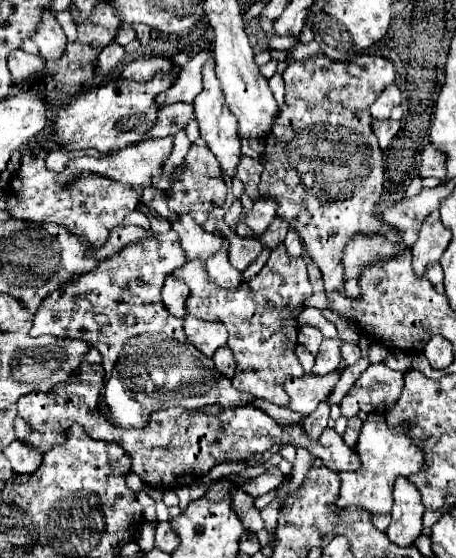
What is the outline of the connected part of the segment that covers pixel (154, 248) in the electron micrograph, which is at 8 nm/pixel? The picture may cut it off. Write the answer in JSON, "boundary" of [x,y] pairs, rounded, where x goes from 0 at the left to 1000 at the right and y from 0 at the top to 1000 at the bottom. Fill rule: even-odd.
{"boundary":[[[384,414],[340,421],[331,428],[314,428],[296,439],[283,439],[261,457],[226,468],[208,486],[178,493],[173,504],[160,511],[147,507],[112,532],[94,539],[94,547],[77,561],[77,575],[68,586],[68,600],[112,597],[125,604],[178,604],[200,622],[208,622],[226,636],[230,665],[248,665],[257,679],[248,697],[221,701],[221,737],[230,740],[235,754],[270,769],[309,769],[322,762],[327,744],[349,733],[371,729],[401,729],[401,733],[441,733],[450,726],[480,726],[480,729],[520,729],[546,726],[559,719],[555,708],[529,704],[507,690],[507,679],[485,672],[467,647],[441,636],[401,597],[401,572],[384,572],[366,561],[353,539],[353,514],[362,496],[406,471],[406,453],[393,443],[393,425]]]}

